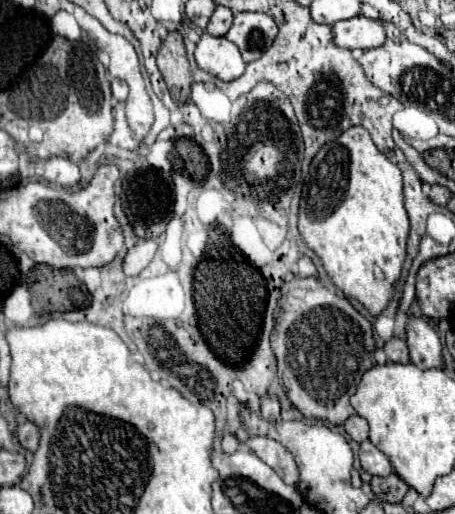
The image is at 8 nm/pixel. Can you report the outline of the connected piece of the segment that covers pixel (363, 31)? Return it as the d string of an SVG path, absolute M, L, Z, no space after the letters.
M356 16L350 20L342 20L332 24L332 40L340 48L348 50L370 50L384 44L384 28L378 20Z

